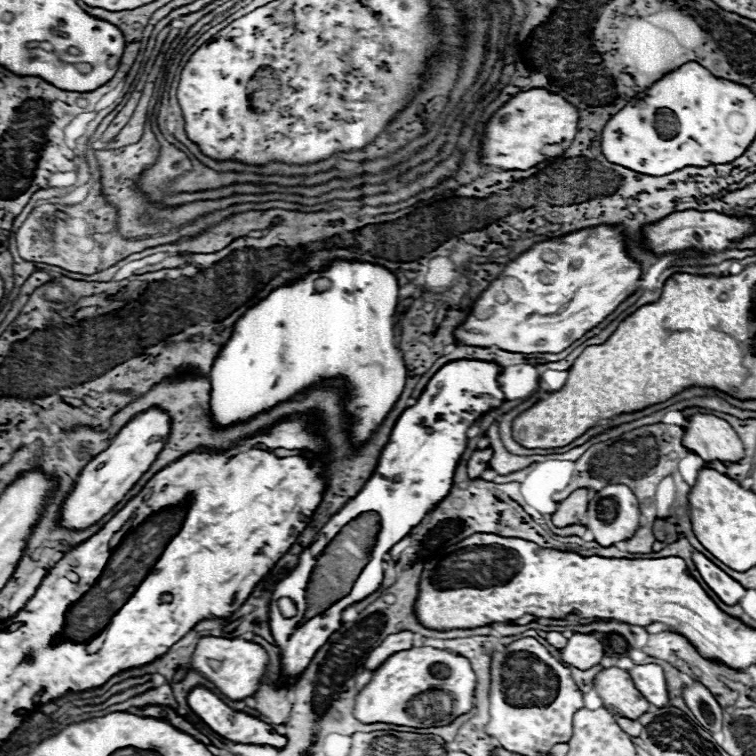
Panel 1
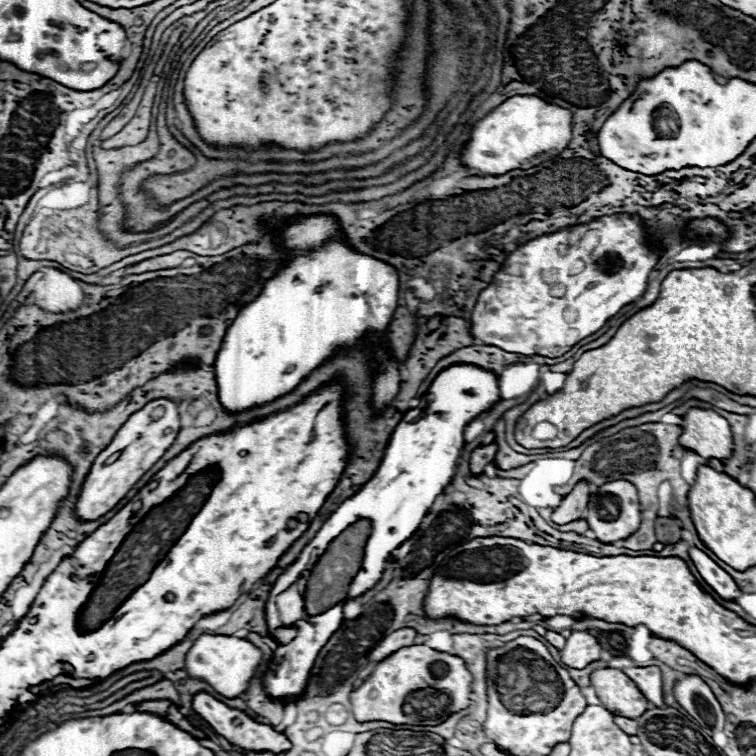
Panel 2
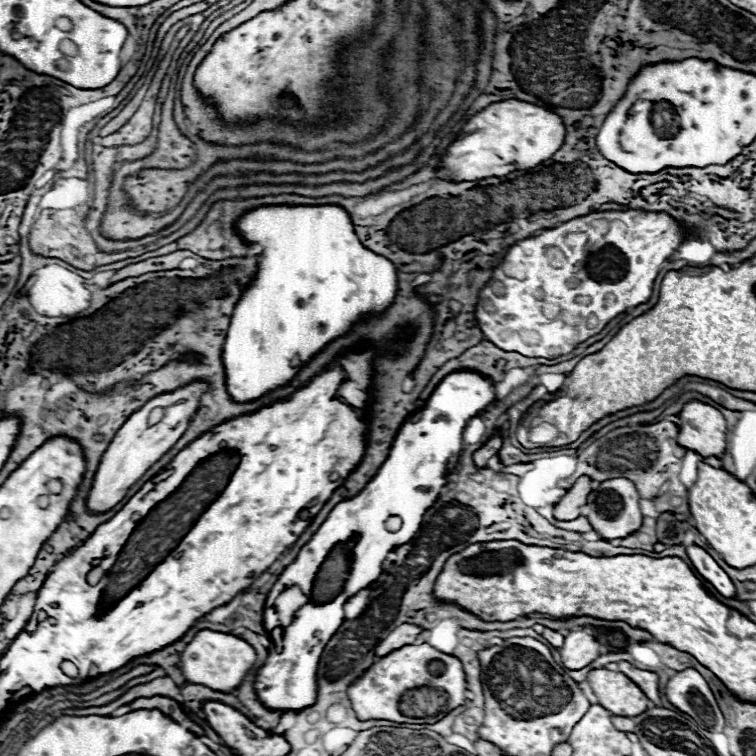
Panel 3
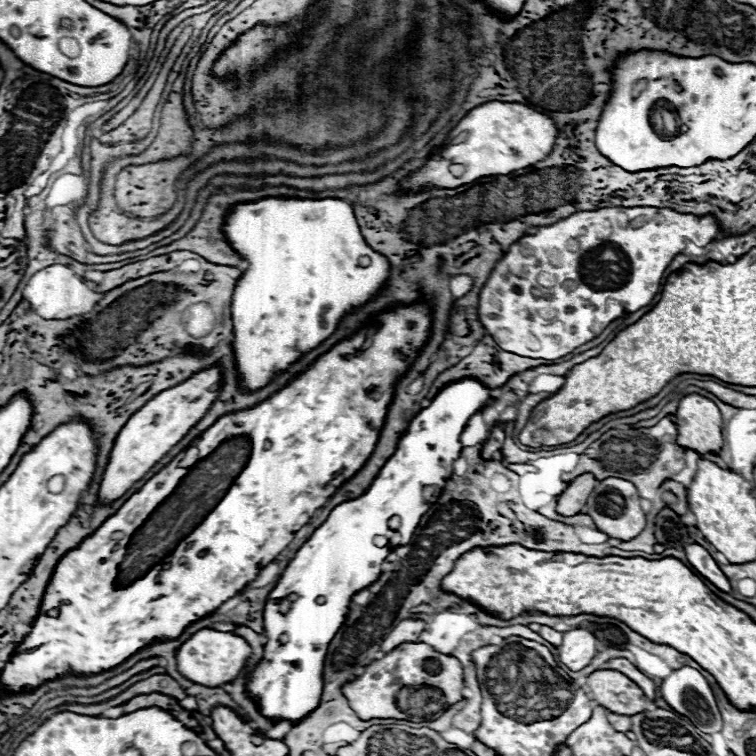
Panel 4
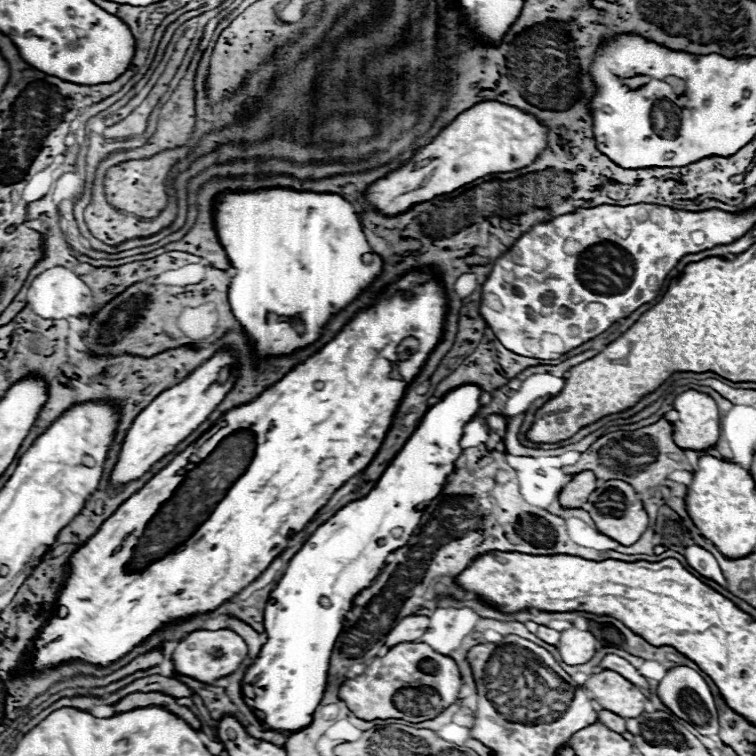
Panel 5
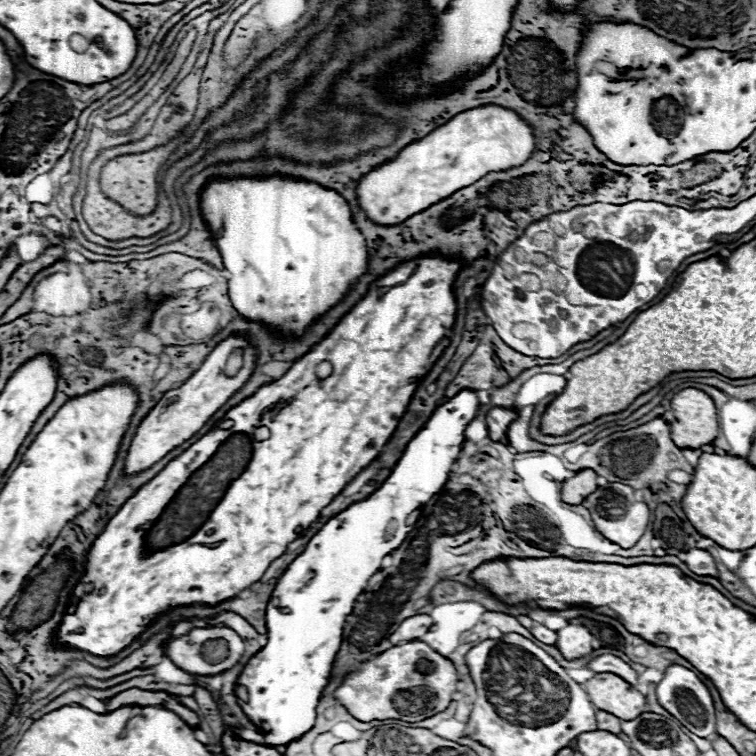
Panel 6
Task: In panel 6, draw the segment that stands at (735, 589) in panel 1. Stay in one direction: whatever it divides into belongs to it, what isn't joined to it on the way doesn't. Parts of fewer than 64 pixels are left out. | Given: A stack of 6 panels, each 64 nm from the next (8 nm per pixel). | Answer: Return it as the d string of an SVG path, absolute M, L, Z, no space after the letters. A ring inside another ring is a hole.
M692 548L684 554L684 562L686 566L698 574L698 576L718 576L716 572L716 564L714 564L714 558L710 556L710 552L706 550L700 550L700 548Z

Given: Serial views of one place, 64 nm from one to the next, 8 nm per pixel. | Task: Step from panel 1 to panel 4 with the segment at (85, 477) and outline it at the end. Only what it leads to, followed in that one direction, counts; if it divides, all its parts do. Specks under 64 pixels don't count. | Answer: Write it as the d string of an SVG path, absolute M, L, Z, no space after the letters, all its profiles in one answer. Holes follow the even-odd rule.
M214 364L202 372L196 372L178 386L172 386L156 394L146 406L142 406L120 430L116 444L110 454L108 468L100 482L100 502L108 504L120 498L136 480L140 480L172 446L176 446L190 428L194 428L204 414L210 410L212 402L218 398L220 390L212 390L216 378L220 376L220 366Z

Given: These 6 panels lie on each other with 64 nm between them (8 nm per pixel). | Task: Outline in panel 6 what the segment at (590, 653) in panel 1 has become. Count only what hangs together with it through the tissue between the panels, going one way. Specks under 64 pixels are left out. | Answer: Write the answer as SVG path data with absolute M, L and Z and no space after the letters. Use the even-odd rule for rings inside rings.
M568 624L562 630L558 630L558 640L556 640L556 648L562 652L564 658L574 660L574 658L582 658L584 654L592 652L592 634L578 624Z

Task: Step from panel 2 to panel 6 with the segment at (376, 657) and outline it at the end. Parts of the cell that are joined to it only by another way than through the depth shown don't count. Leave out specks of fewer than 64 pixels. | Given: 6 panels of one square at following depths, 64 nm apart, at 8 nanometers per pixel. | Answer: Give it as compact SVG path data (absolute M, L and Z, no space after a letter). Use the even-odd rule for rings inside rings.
M416 614L412 618L406 618L396 632L390 636L390 642L396 646L400 642L408 642L408 640L418 640L420 636L424 636L432 626L432 618L428 614Z

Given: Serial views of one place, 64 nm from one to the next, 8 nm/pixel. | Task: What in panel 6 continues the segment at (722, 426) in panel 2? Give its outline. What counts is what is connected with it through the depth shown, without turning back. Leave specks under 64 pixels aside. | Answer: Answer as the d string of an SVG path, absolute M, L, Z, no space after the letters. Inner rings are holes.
M684 388L674 394L670 410L676 420L670 422L670 436L680 448L700 448L712 444L718 436L718 416L714 400L696 388Z

